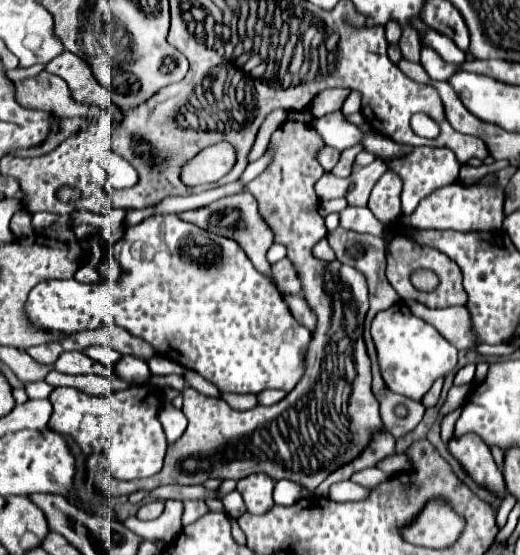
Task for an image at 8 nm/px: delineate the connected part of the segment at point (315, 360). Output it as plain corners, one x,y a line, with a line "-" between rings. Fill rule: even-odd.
285,122
283,126
279,126
273,132
269,146
277,148
273,162
260,176
251,180
249,184
245,184
245,190
249,190
257,198
258,206
261,206
261,214
265,216
267,224
275,232
275,242
287,246
287,256
299,270
305,300
309,302
309,306
315,310
315,314
319,318
317,330
311,336
305,374
299,380
299,384
281,402
277,402
273,406
255,406
247,412
233,410
221,398
203,396
195,388
185,388
182,392
182,411
187,416
187,430
175,444
171,444
167,448
163,470
157,476
145,478
145,480
121,482
109,474
105,456
93,454
87,460
95,490
105,494
107,498
129,496
137,490
151,492
165,484
183,484
183,486
203,484
209,478
241,480
253,472
265,472
273,480
291,480
309,490
315,490
331,472
349,464
349,460
361,456
361,452
367,448
367,444
371,444
371,436
375,432
385,430
385,426
381,424
381,416
379,416
379,404
371,392
371,362
369,362
369,354
367,354
365,340
363,340
363,322
365,322
365,314
369,310
367,280
365,280
365,276
361,276
361,272
359,272
359,278
355,278
353,266
343,266
341,262
323,262
313,256
313,246
317,244
317,240
321,240
327,234
325,220
317,212
319,198
313,190
315,182
325,172
316,160
317,152
325,146
325,143
319,138
319,134
315,132
313,126
299,124
299,122
-
333,342
337,344
337,348
331,348

